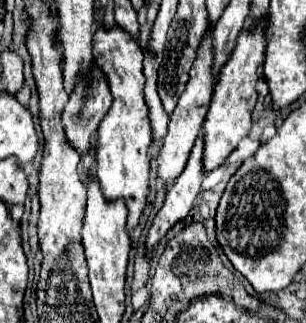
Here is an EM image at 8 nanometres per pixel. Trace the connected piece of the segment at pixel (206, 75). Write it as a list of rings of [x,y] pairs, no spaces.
[[[212,29],[204,35],[204,39],[200,41],[200,49],[198,49],[198,57],[190,69],[190,79],[186,83],[184,93],[178,99],[178,105],[174,109],[174,113],[170,115],[170,125],[168,125],[168,135],[164,137],[164,145],[160,149],[158,155],[158,177],[164,183],[172,183],[184,169],[186,159],[190,155],[190,149],[194,145],[194,139],[202,133],[202,123],[204,117],[208,113],[210,101],[212,101],[212,93],[214,93],[214,73],[212,73]]]

